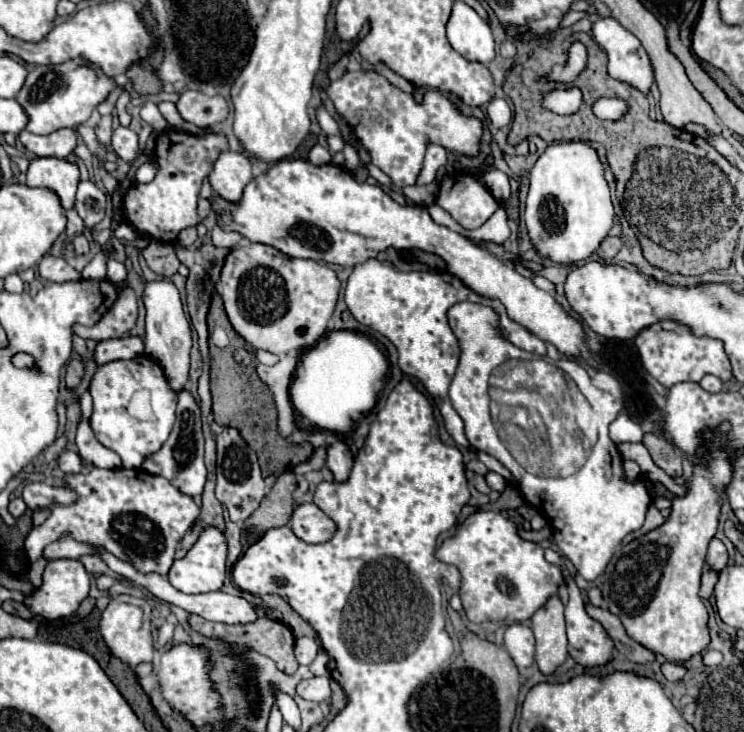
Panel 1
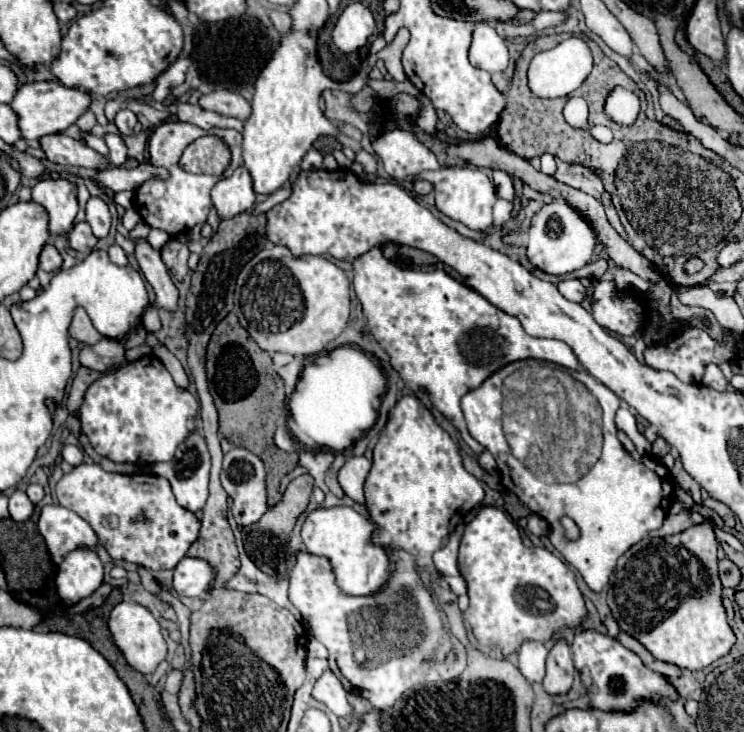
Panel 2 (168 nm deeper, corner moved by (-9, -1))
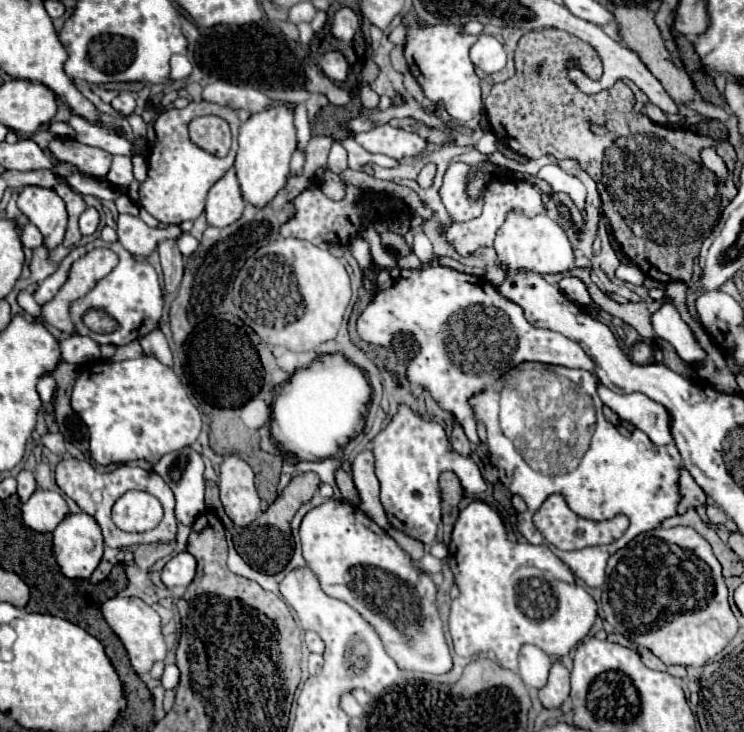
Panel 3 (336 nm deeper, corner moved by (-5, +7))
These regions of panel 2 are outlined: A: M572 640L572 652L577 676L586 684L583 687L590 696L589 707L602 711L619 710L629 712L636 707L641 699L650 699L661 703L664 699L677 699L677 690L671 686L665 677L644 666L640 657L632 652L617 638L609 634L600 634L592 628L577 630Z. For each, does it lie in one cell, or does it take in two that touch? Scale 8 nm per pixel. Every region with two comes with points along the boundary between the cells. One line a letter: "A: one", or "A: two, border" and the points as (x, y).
A: one

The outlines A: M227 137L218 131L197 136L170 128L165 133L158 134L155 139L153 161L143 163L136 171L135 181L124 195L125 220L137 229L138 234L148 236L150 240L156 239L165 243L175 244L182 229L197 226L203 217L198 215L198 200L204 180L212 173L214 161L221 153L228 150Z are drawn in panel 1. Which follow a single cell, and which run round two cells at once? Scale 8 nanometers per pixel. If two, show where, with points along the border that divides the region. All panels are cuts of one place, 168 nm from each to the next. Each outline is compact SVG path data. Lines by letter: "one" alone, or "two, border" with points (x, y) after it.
A: two, border (153, 160), (157, 168), (156, 175), (148, 182), (136, 183)

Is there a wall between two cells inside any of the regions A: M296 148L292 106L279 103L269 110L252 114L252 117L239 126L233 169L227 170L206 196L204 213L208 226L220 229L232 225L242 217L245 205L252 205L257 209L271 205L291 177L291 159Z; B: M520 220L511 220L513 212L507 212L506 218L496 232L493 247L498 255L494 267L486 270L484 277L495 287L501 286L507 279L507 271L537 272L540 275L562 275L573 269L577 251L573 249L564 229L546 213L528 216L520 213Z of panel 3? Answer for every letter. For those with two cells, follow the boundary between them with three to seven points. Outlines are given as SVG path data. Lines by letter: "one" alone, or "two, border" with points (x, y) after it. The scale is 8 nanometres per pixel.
A: two, border (233, 169), (236, 181), (239, 184), (240, 196), (245, 204)
B: one

